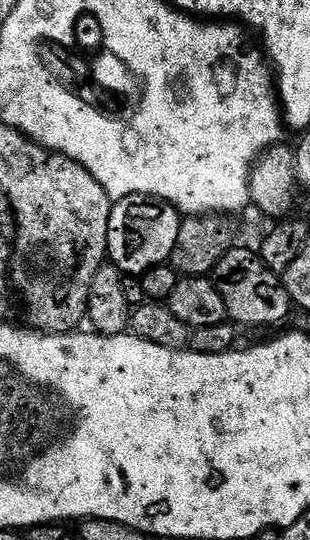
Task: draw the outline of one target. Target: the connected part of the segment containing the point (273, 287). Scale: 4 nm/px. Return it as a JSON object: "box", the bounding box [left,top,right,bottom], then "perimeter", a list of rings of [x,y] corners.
{"box":[212,245,292,327],"perimeter":[[[235,245],[230,252],[214,267],[212,278],[220,297],[224,297],[226,314],[235,324],[243,323],[246,327],[274,327],[290,315],[292,300],[286,291],[286,284],[279,272],[264,265],[257,250],[249,251],[246,247]]]}

